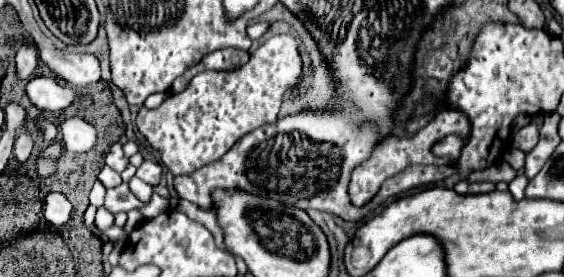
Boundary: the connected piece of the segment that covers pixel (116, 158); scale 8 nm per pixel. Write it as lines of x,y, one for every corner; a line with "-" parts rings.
116,142
116,144
110,148
110,152
106,154
106,164
112,166
116,172
124,172
124,170
126,170
126,166
130,164
130,160
124,156
122,144

